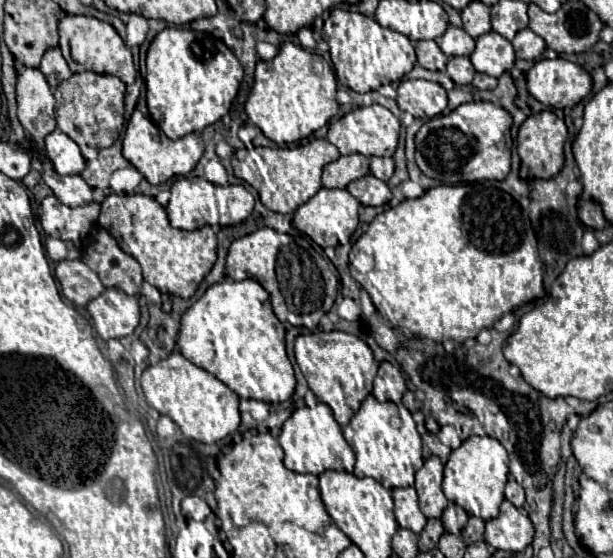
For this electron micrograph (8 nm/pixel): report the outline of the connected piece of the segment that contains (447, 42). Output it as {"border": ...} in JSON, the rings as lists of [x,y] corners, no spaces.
{"border":[[[448,26],[436,42],[446,56],[470,56],[474,52],[474,38],[456,26]]]}

